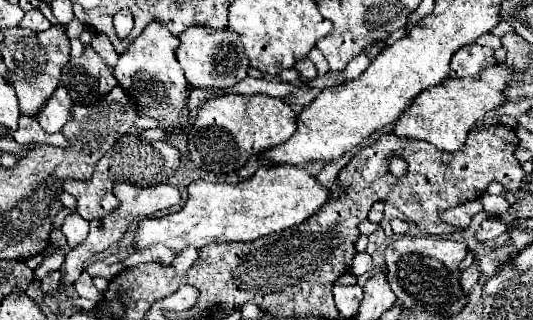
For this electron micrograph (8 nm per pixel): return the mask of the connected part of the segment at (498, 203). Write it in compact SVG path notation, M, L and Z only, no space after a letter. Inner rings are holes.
M484 194L481 197L483 210L493 214L503 214L508 211L510 205L508 202L501 196L492 196Z

